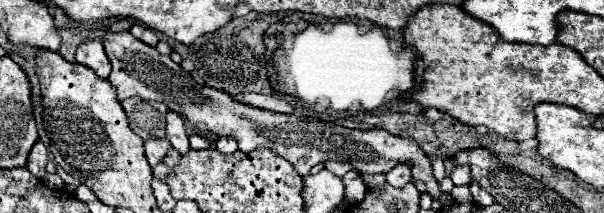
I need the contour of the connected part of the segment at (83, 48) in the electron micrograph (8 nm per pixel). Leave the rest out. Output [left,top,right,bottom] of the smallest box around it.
[75,40,111,78]

